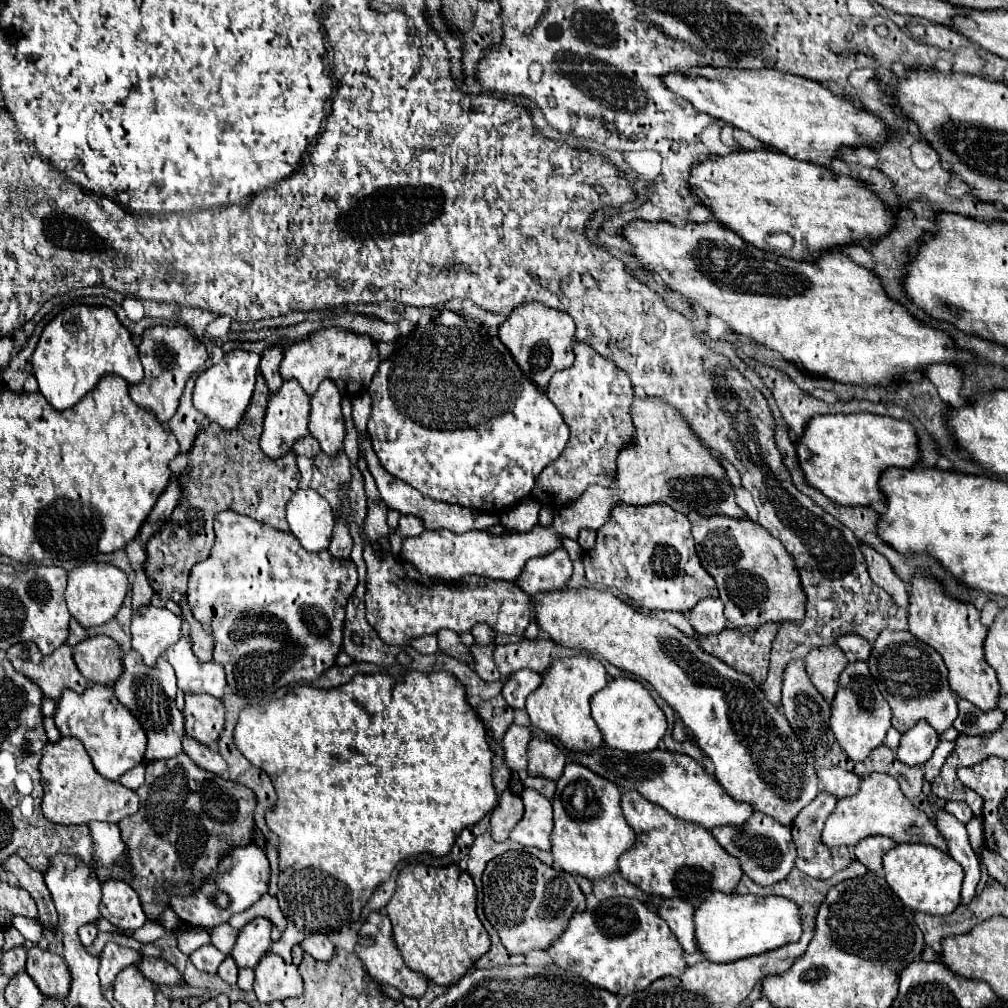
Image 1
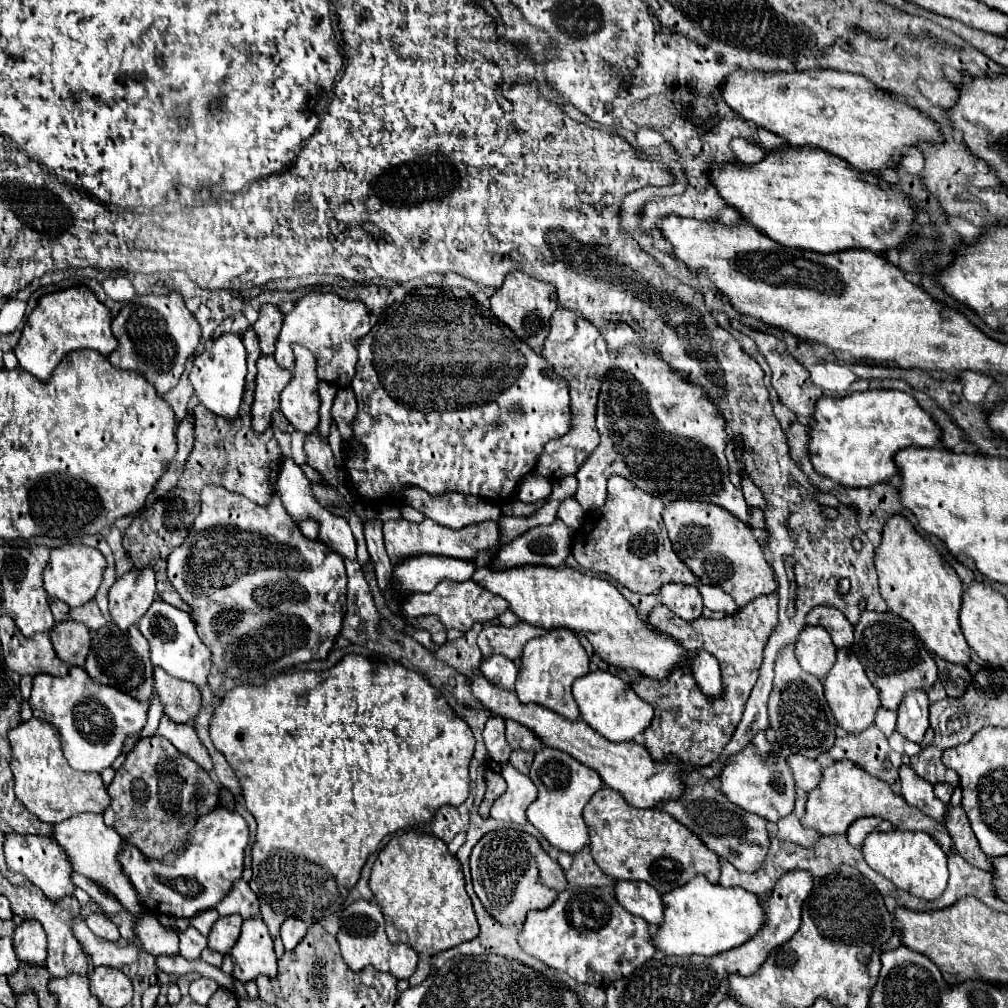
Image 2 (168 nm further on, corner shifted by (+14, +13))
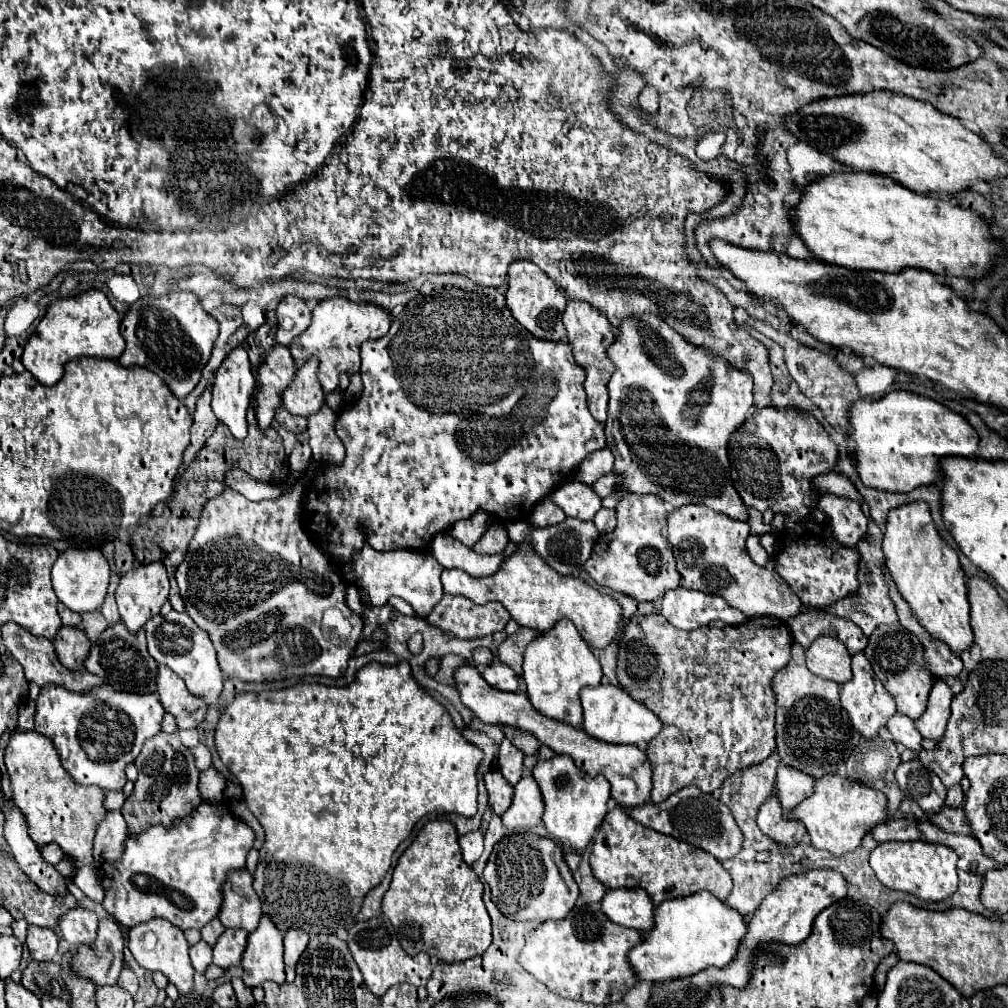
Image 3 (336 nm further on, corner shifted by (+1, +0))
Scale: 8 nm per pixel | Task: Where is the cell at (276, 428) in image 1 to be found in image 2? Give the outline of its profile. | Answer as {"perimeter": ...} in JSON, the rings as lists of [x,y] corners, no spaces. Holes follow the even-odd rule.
{"perimeter":[[[274,356],[258,358],[258,376],[256,376],[256,392],[252,406],[252,430],[266,432],[272,422],[272,412],[280,408],[280,392],[290,382],[290,372],[278,368]]]}

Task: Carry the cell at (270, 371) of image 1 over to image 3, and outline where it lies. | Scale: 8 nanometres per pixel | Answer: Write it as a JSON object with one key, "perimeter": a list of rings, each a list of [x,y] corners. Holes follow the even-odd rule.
{"perimeter":[[[287,295],[277,305],[277,343],[289,345],[301,329],[307,329],[311,323],[311,309],[299,297]]]}

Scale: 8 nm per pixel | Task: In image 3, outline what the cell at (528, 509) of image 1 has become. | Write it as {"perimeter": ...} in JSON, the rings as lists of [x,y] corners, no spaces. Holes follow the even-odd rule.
{"perimeter":[[[567,481],[551,493],[551,499],[561,505],[565,515],[591,521],[593,515],[601,509],[601,497],[593,491],[591,485],[581,481]]]}

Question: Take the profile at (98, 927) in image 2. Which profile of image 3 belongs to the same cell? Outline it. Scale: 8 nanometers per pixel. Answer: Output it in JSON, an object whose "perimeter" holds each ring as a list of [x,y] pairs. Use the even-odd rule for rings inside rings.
{"perimeter":[[[99,919],[97,939],[91,945],[81,945],[71,951],[71,971],[75,973],[75,957],[81,967],[83,979],[95,983],[95,987],[117,985],[123,969],[125,939],[119,925],[113,919]]]}

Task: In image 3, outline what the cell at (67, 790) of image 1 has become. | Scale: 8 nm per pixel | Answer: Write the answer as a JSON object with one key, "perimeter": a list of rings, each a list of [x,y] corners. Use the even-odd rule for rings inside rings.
{"perimeter":[[[17,731],[9,739],[3,751],[3,763],[11,779],[11,799],[25,815],[25,823],[31,839],[37,845],[57,843],[77,865],[93,863],[93,837],[97,825],[107,811],[103,809],[105,791],[95,785],[79,785],[67,777],[67,771],[59,765],[59,755],[49,737],[35,731]]]}

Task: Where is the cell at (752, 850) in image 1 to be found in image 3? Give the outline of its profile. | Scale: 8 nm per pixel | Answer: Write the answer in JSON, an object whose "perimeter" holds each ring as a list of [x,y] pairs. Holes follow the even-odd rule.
{"perimeter":[[[693,785],[679,789],[677,793],[673,793],[671,797],[667,797],[667,801],[663,801],[659,805],[643,803],[643,805],[637,805],[637,807],[623,807],[623,811],[633,821],[643,823],[645,827],[651,827],[659,833],[681,839],[685,843],[691,843],[699,849],[705,849],[707,853],[711,853],[719,861],[725,861],[727,857],[733,857],[741,849],[743,833],[735,825],[735,819],[731,817],[731,811],[723,803],[719,803],[719,799],[715,799],[713,795],[703,793],[699,787],[693,787]]]}

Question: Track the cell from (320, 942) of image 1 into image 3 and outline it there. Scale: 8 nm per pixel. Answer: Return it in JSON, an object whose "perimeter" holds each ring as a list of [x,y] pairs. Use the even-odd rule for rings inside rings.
{"perimeter":[[[289,929],[283,937],[283,947],[285,947],[285,965],[289,967],[295,967],[295,963],[299,961],[301,953],[305,951],[307,947],[307,941],[309,941],[309,935],[303,933],[301,929]]]}

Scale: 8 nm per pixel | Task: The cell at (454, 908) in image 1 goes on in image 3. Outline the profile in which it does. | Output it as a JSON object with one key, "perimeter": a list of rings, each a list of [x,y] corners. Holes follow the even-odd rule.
{"perimeter":[[[435,819],[419,831],[415,841],[399,857],[391,885],[383,897],[383,913],[395,927],[395,937],[407,955],[427,953],[439,961],[453,963],[477,957],[491,945],[491,919],[483,903],[483,883],[463,861],[457,839],[459,835],[451,821]]]}

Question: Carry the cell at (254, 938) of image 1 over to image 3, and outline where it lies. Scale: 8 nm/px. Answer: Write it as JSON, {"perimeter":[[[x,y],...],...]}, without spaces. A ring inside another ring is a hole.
{"perimeter":[[[225,929],[213,947],[213,963],[221,969],[229,969],[241,963],[243,949],[247,945],[245,929]]]}

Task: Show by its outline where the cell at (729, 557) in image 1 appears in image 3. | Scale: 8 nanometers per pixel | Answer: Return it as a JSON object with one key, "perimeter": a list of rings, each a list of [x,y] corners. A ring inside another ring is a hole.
{"perimeter":[[[685,505],[669,513],[667,527],[677,571],[687,589],[715,593],[723,597],[729,607],[743,611],[747,617],[771,615],[785,621],[801,611],[799,597],[787,589],[785,581],[773,569],[763,569],[751,561],[745,547],[745,539],[749,537],[747,523],[735,521],[705,505]]]}

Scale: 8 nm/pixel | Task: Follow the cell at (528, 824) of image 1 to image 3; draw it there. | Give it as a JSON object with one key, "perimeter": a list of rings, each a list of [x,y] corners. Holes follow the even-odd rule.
{"perimeter":[[[525,775],[513,789],[513,803],[503,813],[503,825],[511,829],[539,825],[543,815],[543,797],[539,787],[535,785],[535,779]]]}

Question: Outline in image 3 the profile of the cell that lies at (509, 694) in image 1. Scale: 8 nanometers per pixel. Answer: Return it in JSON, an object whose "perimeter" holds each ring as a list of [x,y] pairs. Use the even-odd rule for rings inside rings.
{"perimeter":[[[495,661],[495,663],[487,665],[481,675],[491,687],[495,687],[499,691],[513,691],[513,693],[517,691],[515,671],[511,667],[507,667],[507,665],[503,665],[501,661]]]}

